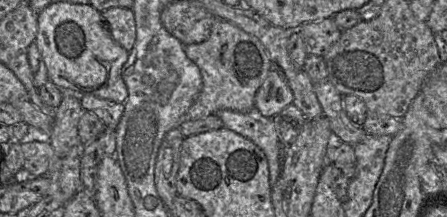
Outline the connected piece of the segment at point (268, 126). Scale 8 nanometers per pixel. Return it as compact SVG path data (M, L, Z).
M255 108L247 112L221 110L215 114L221 119L224 128L251 140L264 152L268 162L270 186L272 188L280 177L283 155L283 146L272 119L264 117Z

